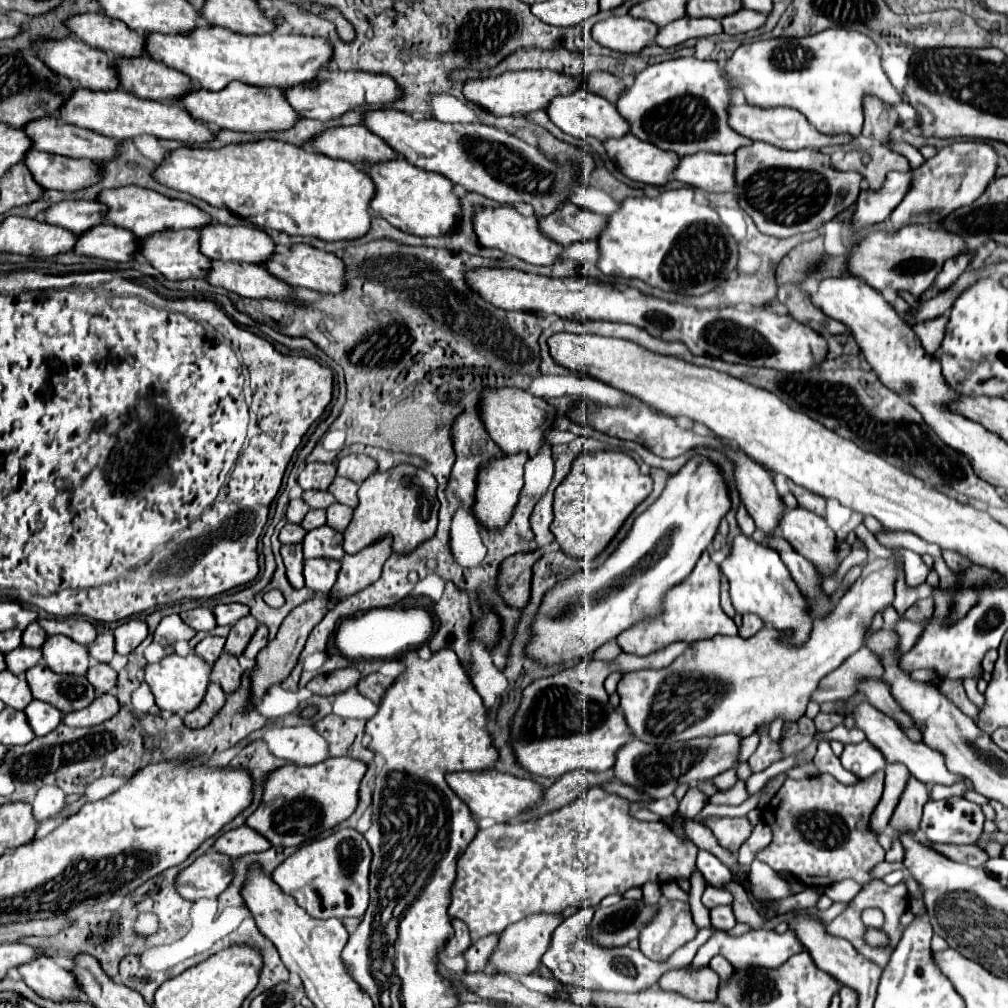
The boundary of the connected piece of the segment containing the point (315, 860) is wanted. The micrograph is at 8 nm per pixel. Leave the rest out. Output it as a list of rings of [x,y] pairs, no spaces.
[[[340,828],[326,838],[300,846],[272,872],[272,878],[286,894],[294,896],[298,906],[312,918],[362,918],[368,908],[370,860],[372,850],[366,838],[354,828]]]

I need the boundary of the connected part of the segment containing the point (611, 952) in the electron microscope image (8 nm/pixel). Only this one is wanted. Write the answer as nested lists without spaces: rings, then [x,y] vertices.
[[[582,908],[574,916],[566,918],[552,934],[552,944],[548,952],[542,956],[542,962],[552,970],[552,974],[566,986],[580,986],[586,990],[612,990],[612,992],[638,992],[648,986],[654,986],[662,972],[670,968],[682,968],[686,966],[696,950],[712,936],[712,932],[718,932],[714,926],[700,928],[698,936],[690,940],[686,946],[682,946],[668,962],[652,962],[646,958],[640,950],[634,950],[630,946],[618,946],[618,948],[604,948],[592,940],[588,934],[588,926],[592,924],[594,908]]]

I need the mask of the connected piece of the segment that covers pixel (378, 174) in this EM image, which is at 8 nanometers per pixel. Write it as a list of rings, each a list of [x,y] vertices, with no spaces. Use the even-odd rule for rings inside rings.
[[[406,158],[392,162],[376,162],[376,166],[360,166],[374,182],[376,194],[372,196],[372,212],[388,220],[392,226],[416,236],[450,234],[460,218],[458,196],[452,192],[452,182],[442,174],[432,174],[412,166]]]

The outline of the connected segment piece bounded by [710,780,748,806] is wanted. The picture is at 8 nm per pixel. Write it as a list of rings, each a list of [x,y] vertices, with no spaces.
[[[738,780],[734,788],[730,788],[730,790],[726,790],[726,792],[716,792],[716,794],[710,798],[710,802],[712,802],[712,804],[738,806],[738,804],[742,804],[746,798],[748,798],[746,786],[744,786],[744,782],[742,782],[742,780]]]

